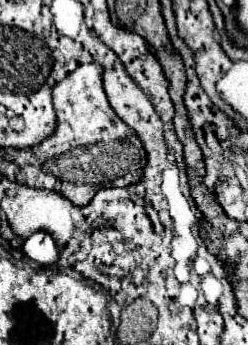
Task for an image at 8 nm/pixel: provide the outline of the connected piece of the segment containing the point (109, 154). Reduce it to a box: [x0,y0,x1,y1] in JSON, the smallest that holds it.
[43,62,145,206]

